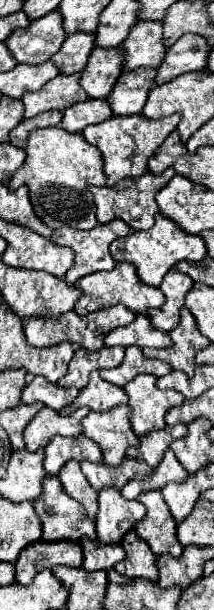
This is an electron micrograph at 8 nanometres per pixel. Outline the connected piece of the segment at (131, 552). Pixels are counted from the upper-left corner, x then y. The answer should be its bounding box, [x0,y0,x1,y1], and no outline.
[120,531,158,583]

